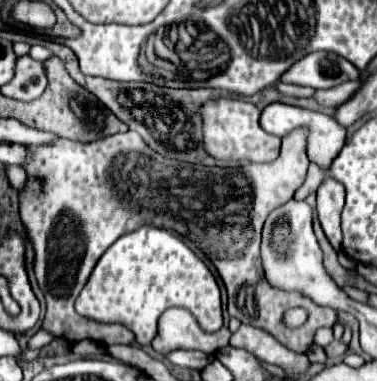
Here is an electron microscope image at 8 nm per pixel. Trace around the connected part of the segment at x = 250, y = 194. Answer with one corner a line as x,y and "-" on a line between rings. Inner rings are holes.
306,127
294,129
282,139
279,158
269,164
251,164
247,162
241,168
209,168
201,164
183,164
179,160
163,158
149,148
135,148
135,132
113,134
101,138
97,142
81,144
73,140
55,140
51,144
27,146
29,160
23,170
27,172
27,182
19,192
19,210
21,220
33,240
35,246
35,276
47,300
47,314
43,320
43,330
51,332
53,338
77,342
77,356
93,356
103,354
109,344
133,344
135,336
131,330
119,324
97,324
89,318
83,318
75,312
73,304
79,296
85,280
89,278
93,266
99,256
123,234
129,234
141,226
159,226
165,230
175,230
179,236
197,242
199,250
211,260
217,268
227,294
229,294
229,316
237,318
241,324
251,324
273,334
283,346
295,352
307,352
313,344
313,336
317,328
333,326
337,320
337,312
331,308
315,306
309,298
301,294
275,290
263,278
263,268
259,262
259,244
261,244
261,228
271,210
289,202
295,190
303,184
310,161
306,153
308,130
-
281,304
295,304
309,312
309,320
301,328
287,328
281,324

